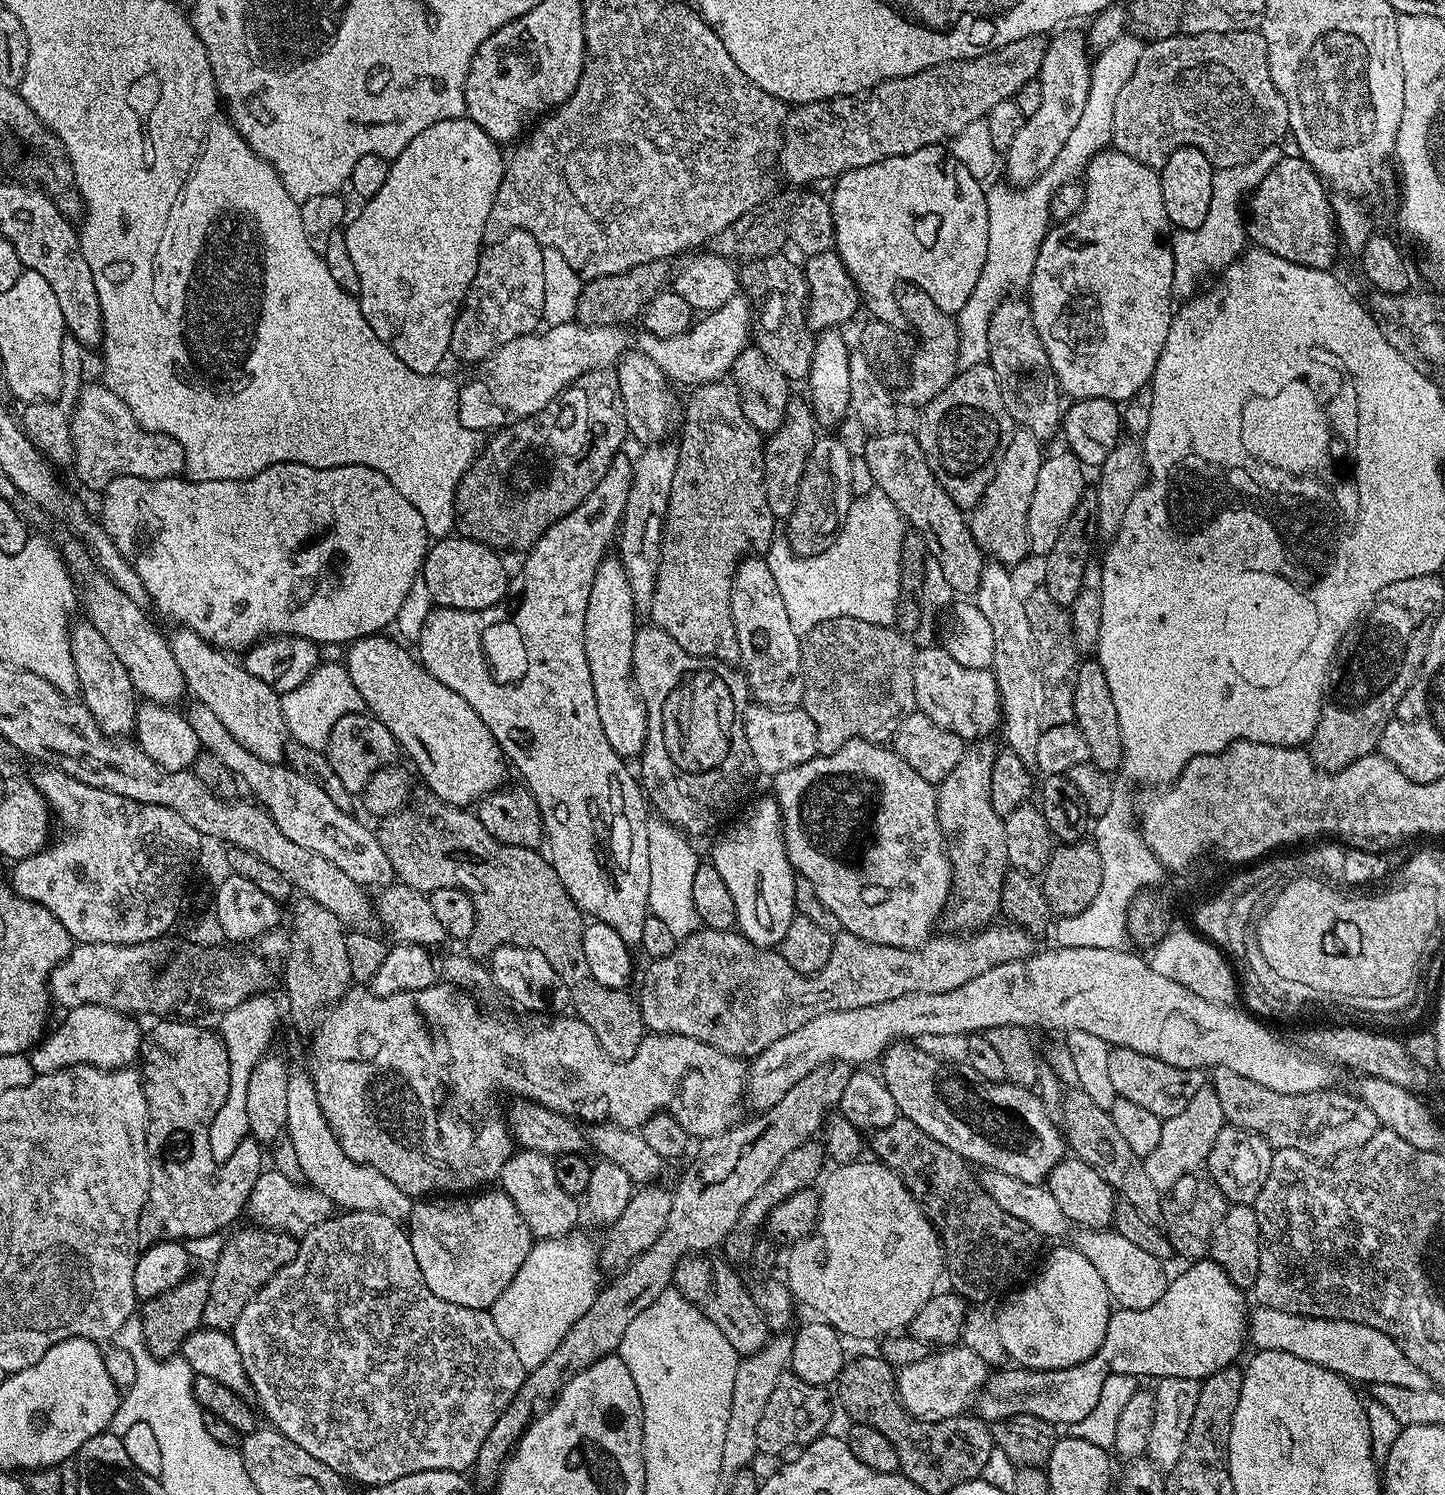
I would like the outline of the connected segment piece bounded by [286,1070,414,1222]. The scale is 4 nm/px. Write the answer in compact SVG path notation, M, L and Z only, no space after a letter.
M289 1071L286 1098L290 1101L287 1135L294 1142L294 1150L298 1150L298 1162L302 1162L305 1181L326 1194L326 1198L330 1198L337 1209L377 1212L397 1222L407 1221L412 1214L413 1197L398 1190L398 1186L394 1186L386 1174L354 1162L345 1154L318 1106L318 1094L307 1071Z

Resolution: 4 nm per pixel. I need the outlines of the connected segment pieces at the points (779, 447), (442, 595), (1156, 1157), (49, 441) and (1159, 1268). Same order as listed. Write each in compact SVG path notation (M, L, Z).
M793 399L788 405L788 415L783 426L778 431L771 433L764 441L766 502L775 514L777 521L787 521L788 515L794 510L802 474L806 470L806 462L810 458L810 450L814 450L818 439L816 428L818 429L818 421L809 401Z
M453 534L437 539L425 554L422 569L422 578L430 590L433 605L441 608L457 608L463 612L477 612L500 603L508 594L510 579L510 572L504 569L504 564L500 560L503 560L501 553L495 548L487 548L476 540L469 540L467 536Z
M1211 1086L1200 1088L1198 1094L1190 1098L1190 1103L1187 1104L1186 1110L1182 1110L1182 1114L1174 1114L1164 1121L1158 1146L1154 1146L1154 1150L1150 1150L1150 1154L1143 1157L1147 1176L1160 1193L1167 1193L1168 1189L1178 1182L1178 1178L1193 1175L1205 1167L1210 1146L1214 1146L1214 1138L1218 1138L1225 1126L1218 1094L1214 1094Z
M65 334L62 338L62 382L60 392L55 400L32 402L25 405L23 414L20 414L20 424L27 433L31 442L36 445L44 456L55 465L68 465L73 461L73 446L71 439L71 423L73 410L84 385L84 362L82 355L86 350L73 336Z
M1080 1230L1077 1233L1074 1247L1094 1265L1098 1274L1102 1274L1102 1282L1106 1282L1109 1297L1119 1307L1146 1310L1146 1306L1154 1306L1154 1302L1162 1298L1168 1289L1170 1276L1164 1273L1165 1265L1161 1260L1146 1254L1141 1247L1134 1246L1115 1230Z

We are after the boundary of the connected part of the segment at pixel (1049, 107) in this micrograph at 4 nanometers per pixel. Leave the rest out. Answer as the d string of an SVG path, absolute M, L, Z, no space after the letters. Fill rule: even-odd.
M1083 31L1063 32L1056 34L1061 36L1051 37L1046 58L1042 58L1042 70L1038 77L1042 86L1042 106L1027 116L1022 130L1018 130L1006 153L1007 179L1016 186L1033 184L1039 176L1046 174L1046 170L1050 170L1050 166L1054 166L1054 158L1058 158L1062 146L1066 146L1066 138L1070 138L1074 126L1078 126L1082 110L1086 107L1086 98L1090 98L1093 61L1090 56L1088 60L1089 41Z

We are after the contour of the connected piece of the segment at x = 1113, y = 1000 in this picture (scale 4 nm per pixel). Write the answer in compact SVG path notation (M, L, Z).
M1051 947L1045 952L1037 951L1027 960L1011 960L1002 966L994 966L986 970L986 974L978 974L978 978L970 978L970 982L966 982L966 986L958 986L958 990L946 990L942 994L915 992L874 1006L838 1010L810 1018L806 1026L794 1030L794 1034L786 1034L786 1038L778 1038L774 1046L759 1052L747 1065L747 1103L752 1103L756 1110L774 1106L778 1098L782 1098L794 1082L806 1078L814 1066L833 1062L864 1066L867 1060L881 1057L889 1044L901 1038L919 1038L926 1034L980 1034L994 1026L1086 1031L1098 1035L1109 1046L1138 1050L1138 1054L1156 1056L1170 1066L1211 1070L1221 1064L1250 1078L1250 1082L1258 1082L1258 1086L1266 1086L1266 1090L1278 1090L1278 1094L1322 1092L1335 1085L1332 1083L1336 1080L1337 1069L1327 1060L1321 1060L1297 1045L1296 1049L1294 1045L1287 1044L1266 1025L1259 1024L1264 1022L1243 1007L1240 1009L1232 1004L1215 1004L1206 998L1198 998L1194 990L1186 990L1186 986L1178 986L1178 982L1162 978L1162 974L1158 974L1145 957L1143 960L1124 948Z

